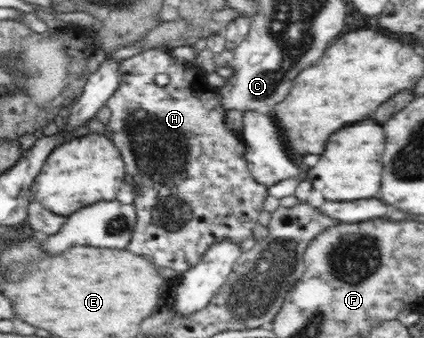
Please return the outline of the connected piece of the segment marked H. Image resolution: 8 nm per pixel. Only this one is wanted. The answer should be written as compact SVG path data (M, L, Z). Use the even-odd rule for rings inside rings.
M149 48L143 50L131 58L121 61L119 65L121 70L121 83L115 89L115 93L109 97L106 106L111 110L111 117L106 128L111 131L111 141L121 149L121 155L125 157L125 165L127 165L127 173L133 177L135 185L137 185L137 193L134 200L134 208L136 209L136 223L133 229L132 240L128 243L128 250L140 254L141 257L148 258L149 261L154 262L156 266L170 267L180 273L189 271L215 244L219 244L219 239L227 239L227 233L219 233L219 231L233 231L233 244L245 241L247 237L253 235L253 231L247 231L247 227L251 223L255 223L258 219L251 219L251 217L259 218L259 213L263 211L263 201L266 200L269 191L267 186L255 181L253 175L248 169L248 162L245 158L246 145L235 137L227 127L225 127L225 108L221 105L219 98L219 90L214 87L209 87L207 83L207 72L201 69L201 66L191 64L185 68L183 64L179 64L179 60L169 56L164 49ZM165 73L169 76L169 83L165 86L159 86L155 83L155 75ZM215 217L249 217L249 219L215 219Z

